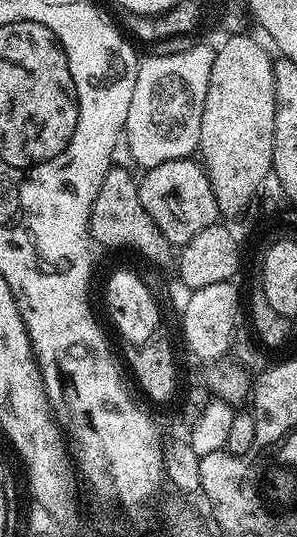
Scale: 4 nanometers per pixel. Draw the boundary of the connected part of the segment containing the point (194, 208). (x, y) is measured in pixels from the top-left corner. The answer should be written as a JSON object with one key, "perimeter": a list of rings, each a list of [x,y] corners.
{"perimeter":[[[183,159],[160,163],[156,167],[145,170],[141,175],[143,177],[140,177],[138,181],[140,203],[144,203],[144,211],[148,211],[148,215],[152,215],[152,223],[156,223],[156,227],[160,227],[164,239],[168,239],[171,246],[186,245],[188,239],[192,239],[192,235],[204,231],[204,227],[215,224],[219,220],[220,214],[216,195],[212,191],[210,180],[206,177],[205,168],[197,160]]]}

